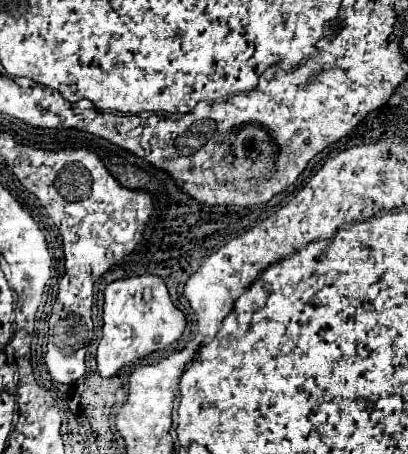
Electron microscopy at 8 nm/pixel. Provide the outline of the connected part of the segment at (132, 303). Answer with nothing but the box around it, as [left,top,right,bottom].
[97,276,185,378]

